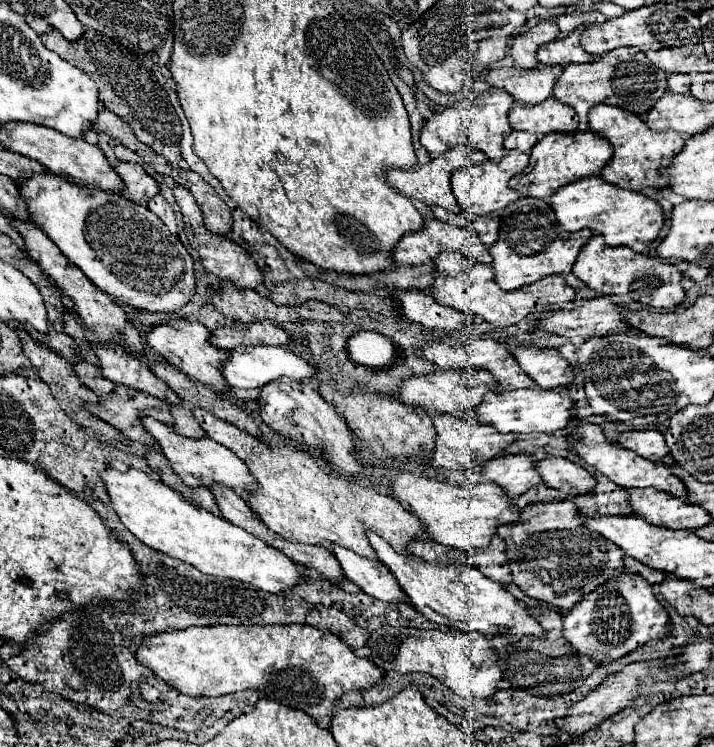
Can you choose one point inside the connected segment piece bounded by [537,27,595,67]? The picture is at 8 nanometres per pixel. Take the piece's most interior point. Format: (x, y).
(563, 51)

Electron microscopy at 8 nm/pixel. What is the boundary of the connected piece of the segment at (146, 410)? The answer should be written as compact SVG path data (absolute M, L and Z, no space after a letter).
M117 387L117 391L113 391L113 395L105 399L105 403L99 401L97 405L89 405L87 411L99 417L101 421L113 425L127 439L139 441L151 447L155 445L155 439L145 431L145 427L141 425L141 419L153 417L169 427L173 427L175 423L169 413L169 405L165 401L153 399L151 395L143 395L141 391L133 391L127 387Z

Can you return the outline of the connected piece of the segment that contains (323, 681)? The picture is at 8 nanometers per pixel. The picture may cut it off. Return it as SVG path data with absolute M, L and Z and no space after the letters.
M213 625L213 627L191 627L183 631L167 631L151 635L143 641L137 651L139 663L149 667L165 683L177 691L203 697L203 695L225 695L243 689L255 689L265 693L269 699L277 699L281 705L299 709L315 719L317 725L329 729L335 701L347 691L361 691L377 685L383 679L383 671L373 661L357 657L337 635L321 631L311 625Z

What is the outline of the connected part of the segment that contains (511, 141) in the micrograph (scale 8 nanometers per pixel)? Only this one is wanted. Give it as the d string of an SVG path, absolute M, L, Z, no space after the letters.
M513 131L505 139L505 147L507 149L517 149L521 153L529 153L535 143L537 143L537 137L535 135L529 135L529 133L523 133L523 131Z

